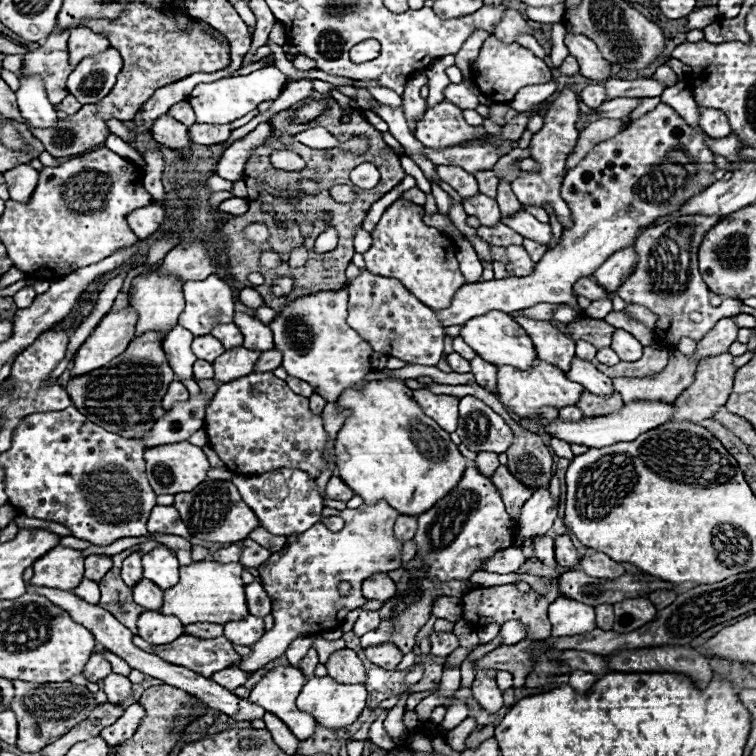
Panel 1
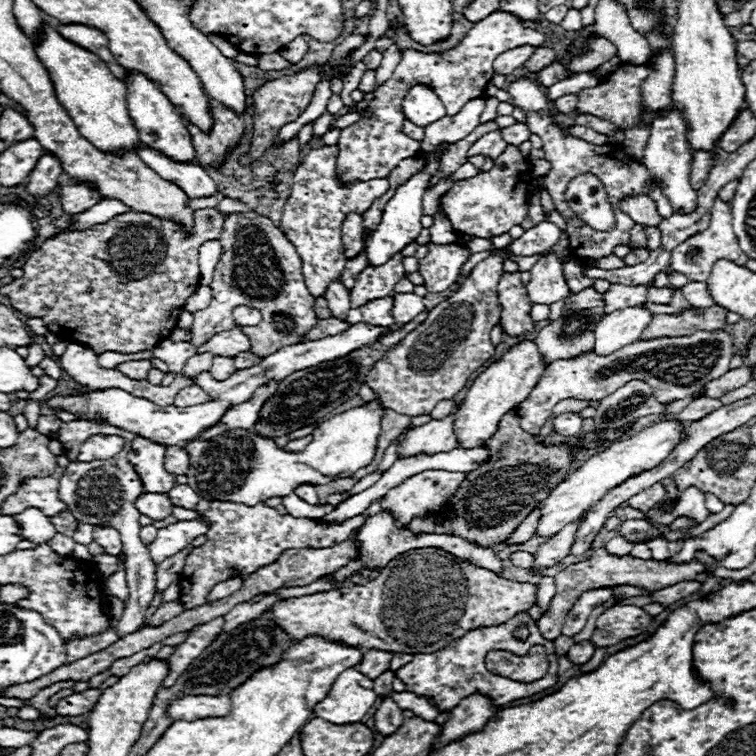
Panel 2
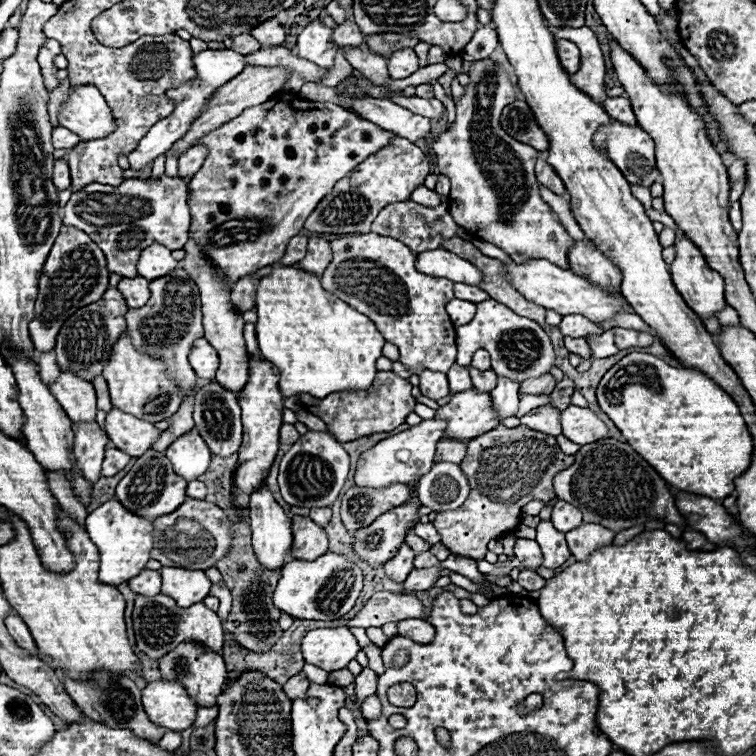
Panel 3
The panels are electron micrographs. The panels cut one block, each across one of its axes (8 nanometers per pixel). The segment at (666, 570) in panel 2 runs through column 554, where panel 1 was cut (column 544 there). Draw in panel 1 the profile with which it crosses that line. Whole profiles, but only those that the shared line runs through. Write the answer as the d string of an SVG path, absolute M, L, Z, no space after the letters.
M544 576L544 580L548 582L548 592L544 596L540 596L532 588L528 592L520 592L514 584L490 586L490 588L474 588L474 590L470 590L470 592L466 592L462 596L462 606L464 606L462 618L468 624L476 624L474 628L482 628L482 626L492 624L492 622L508 622L508 620L516 618L516 620L520 620L520 622L526 624L528 638L532 638L532 640L544 640L546 636L550 636L550 622L548 622L546 608L560 596L560 592L558 592L558 576L556 578Z

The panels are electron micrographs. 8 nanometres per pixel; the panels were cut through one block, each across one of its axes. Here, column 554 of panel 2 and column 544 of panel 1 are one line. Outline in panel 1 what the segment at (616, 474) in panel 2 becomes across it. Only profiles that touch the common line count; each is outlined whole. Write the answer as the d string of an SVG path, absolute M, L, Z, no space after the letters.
M538 488L532 498L522 506L522 516L518 520L520 534L530 540L538 534L546 534L552 528L552 522L556 518L558 504L552 498L548 488Z

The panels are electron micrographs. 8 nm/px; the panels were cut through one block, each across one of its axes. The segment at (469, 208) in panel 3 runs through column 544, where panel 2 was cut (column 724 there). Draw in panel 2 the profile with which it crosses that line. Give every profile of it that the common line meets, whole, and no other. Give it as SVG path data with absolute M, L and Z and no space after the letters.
M716 200L714 206L712 206L712 216L710 216L710 226L708 230L688 238L684 244L676 246L674 252L672 252L672 260L670 260L670 266L672 270L688 276L692 282L706 282L708 280L708 274L712 270L712 264L716 260L732 260L734 264L746 264L748 262L748 256L738 248L738 240L732 232L732 214L730 214L730 204L728 202L722 202L722 200Z

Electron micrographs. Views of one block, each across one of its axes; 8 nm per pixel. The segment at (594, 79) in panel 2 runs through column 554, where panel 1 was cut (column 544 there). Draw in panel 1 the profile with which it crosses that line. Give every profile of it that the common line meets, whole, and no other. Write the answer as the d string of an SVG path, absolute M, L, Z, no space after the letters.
M550 80L550 82L546 82L546 84L524 86L524 88L510 100L510 106L512 106L516 112L526 112L526 110L530 110L532 106L540 104L542 100L550 98L556 90L558 90L558 82L554 82L554 80Z

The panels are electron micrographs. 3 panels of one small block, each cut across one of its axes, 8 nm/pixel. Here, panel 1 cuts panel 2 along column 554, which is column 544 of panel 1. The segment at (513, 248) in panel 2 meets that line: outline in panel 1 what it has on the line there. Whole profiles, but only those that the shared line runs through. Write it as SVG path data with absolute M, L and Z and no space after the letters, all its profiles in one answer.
M524 208L514 212L514 216L508 216L504 220L506 226L510 226L512 230L516 230L518 234L522 234L524 238L536 240L540 244L548 244L552 240L552 230L548 224L538 222L530 212L526 212Z

